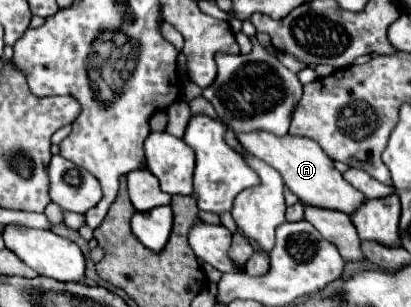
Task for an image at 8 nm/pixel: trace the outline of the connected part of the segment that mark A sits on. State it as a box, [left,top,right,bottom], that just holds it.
[237,133,365,215]

